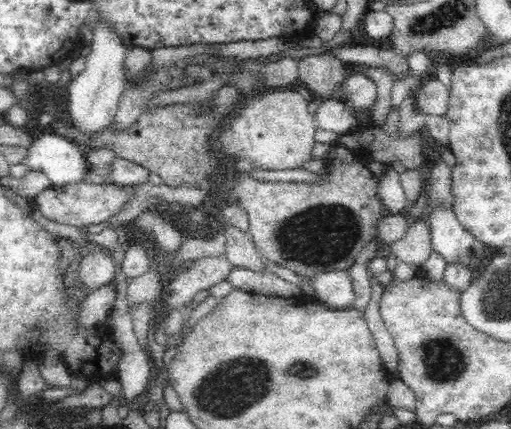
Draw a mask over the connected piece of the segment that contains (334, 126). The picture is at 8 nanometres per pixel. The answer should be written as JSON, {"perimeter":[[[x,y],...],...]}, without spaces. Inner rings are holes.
{"perimeter":[[[328,99],[316,104],[313,110],[315,129],[343,134],[356,129],[358,121],[354,110],[344,100]]]}

